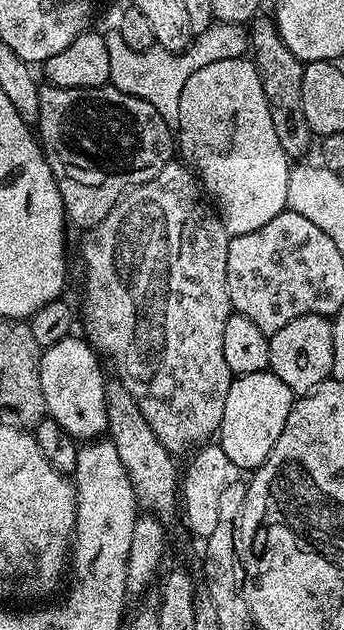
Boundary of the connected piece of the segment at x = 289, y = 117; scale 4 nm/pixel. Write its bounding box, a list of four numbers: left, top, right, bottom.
[250,16,314,159]

